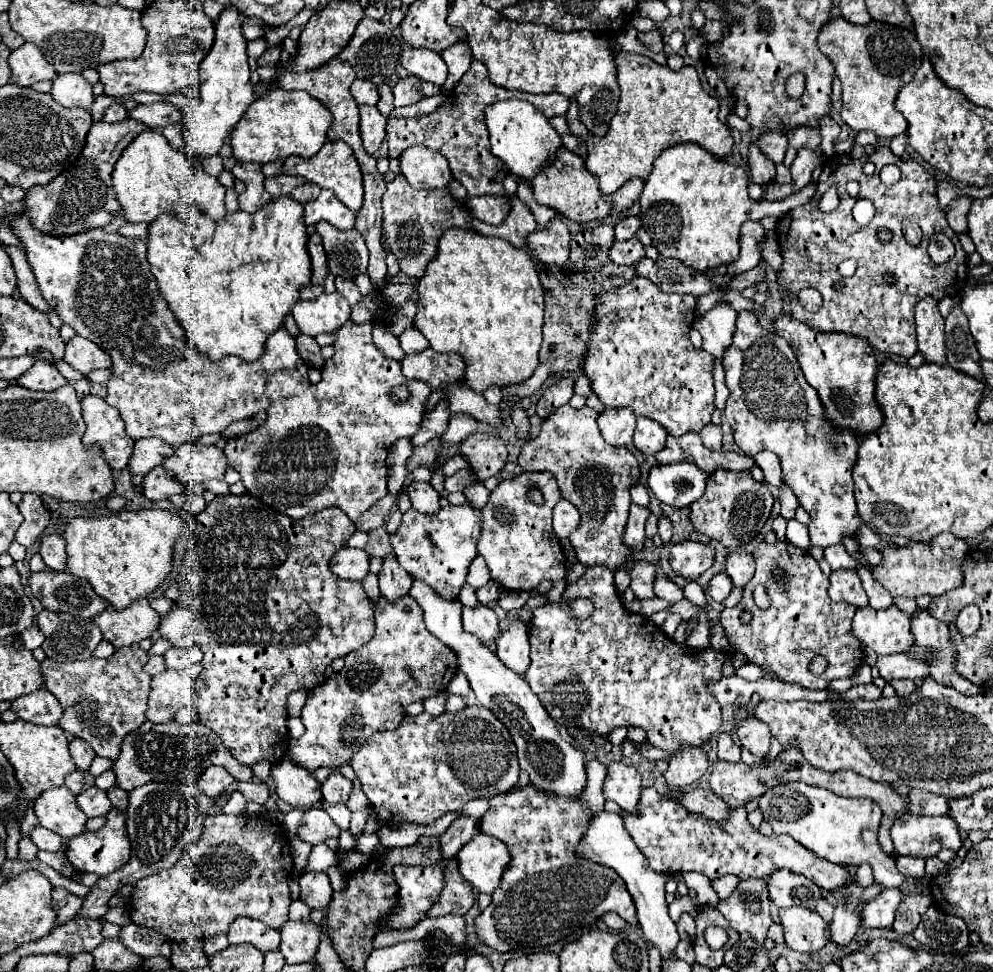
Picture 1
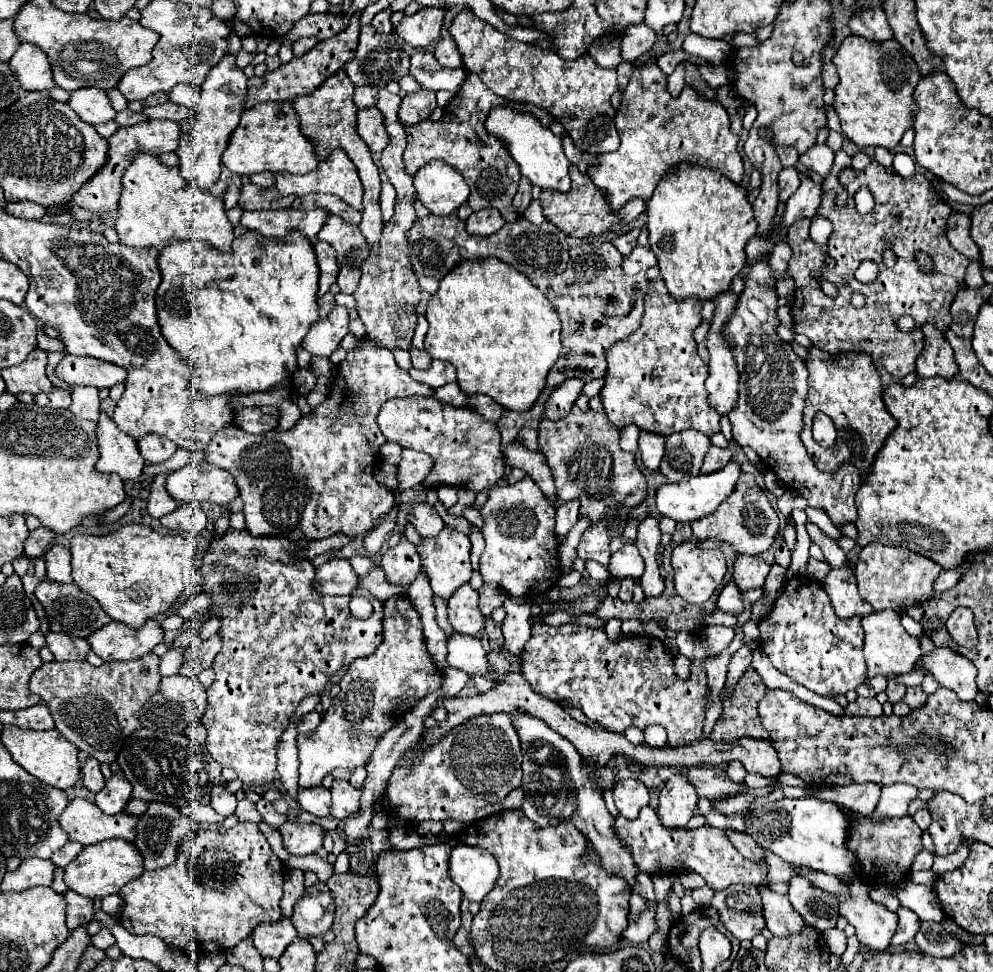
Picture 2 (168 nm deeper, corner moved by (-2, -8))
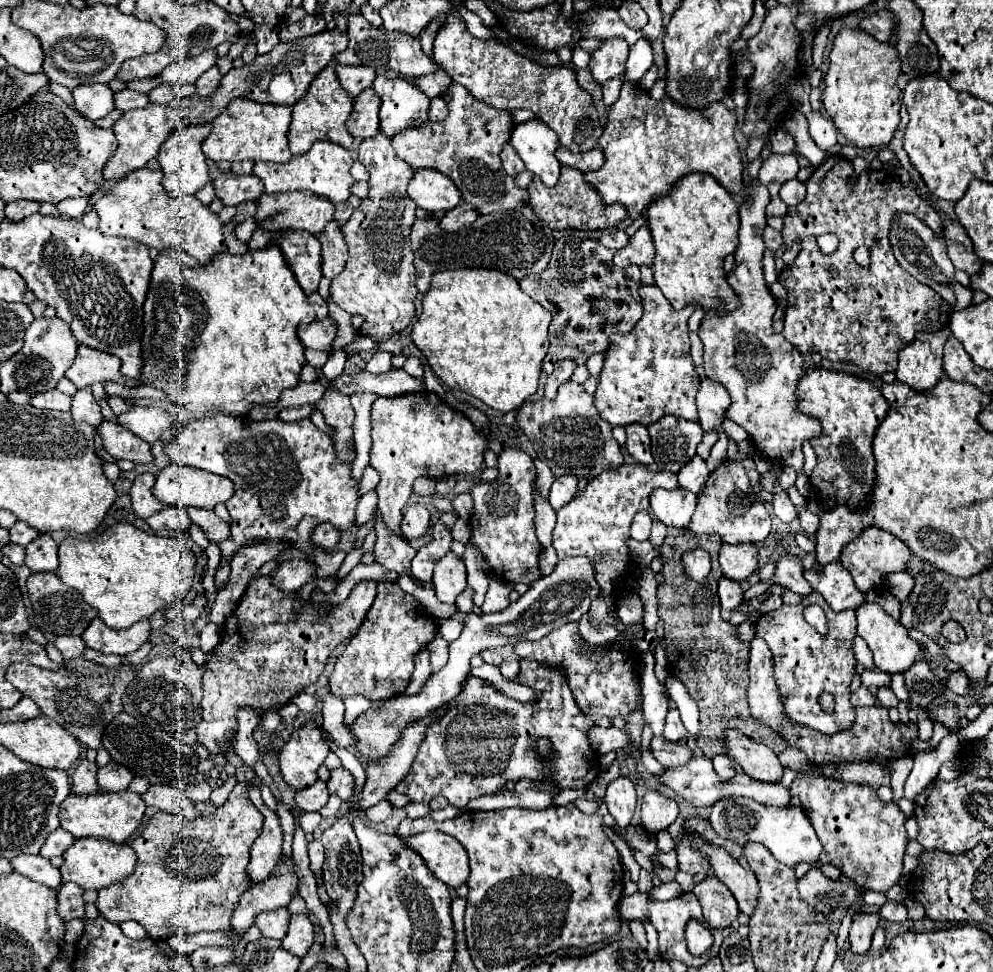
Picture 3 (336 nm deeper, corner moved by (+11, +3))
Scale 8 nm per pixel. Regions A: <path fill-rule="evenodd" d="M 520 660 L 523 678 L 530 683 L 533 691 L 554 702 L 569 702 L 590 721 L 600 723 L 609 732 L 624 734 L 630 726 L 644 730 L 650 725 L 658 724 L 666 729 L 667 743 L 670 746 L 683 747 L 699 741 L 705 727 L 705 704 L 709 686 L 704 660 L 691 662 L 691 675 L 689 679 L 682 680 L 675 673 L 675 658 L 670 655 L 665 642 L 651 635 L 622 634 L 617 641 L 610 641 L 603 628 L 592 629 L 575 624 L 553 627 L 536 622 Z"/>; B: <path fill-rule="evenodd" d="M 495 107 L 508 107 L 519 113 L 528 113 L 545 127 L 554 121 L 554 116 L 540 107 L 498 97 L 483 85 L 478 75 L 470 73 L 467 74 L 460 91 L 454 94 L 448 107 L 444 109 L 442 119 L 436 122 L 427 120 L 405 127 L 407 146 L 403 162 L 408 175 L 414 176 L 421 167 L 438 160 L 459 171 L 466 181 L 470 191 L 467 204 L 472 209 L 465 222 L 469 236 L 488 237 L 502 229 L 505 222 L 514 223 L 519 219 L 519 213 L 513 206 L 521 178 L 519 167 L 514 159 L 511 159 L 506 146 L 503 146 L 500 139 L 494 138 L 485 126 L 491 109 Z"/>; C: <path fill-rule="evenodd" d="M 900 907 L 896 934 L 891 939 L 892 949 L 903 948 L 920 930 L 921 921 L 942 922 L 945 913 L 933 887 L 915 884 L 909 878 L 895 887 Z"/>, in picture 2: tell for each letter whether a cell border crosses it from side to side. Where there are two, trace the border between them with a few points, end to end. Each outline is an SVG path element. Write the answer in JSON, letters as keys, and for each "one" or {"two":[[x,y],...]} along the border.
{"A":"one","B":{"two":[[472,212],[485,207],[493,207],[501,214],[505,221]]},"C":{"two":[[900,906],[906,906],[921,920]]}}

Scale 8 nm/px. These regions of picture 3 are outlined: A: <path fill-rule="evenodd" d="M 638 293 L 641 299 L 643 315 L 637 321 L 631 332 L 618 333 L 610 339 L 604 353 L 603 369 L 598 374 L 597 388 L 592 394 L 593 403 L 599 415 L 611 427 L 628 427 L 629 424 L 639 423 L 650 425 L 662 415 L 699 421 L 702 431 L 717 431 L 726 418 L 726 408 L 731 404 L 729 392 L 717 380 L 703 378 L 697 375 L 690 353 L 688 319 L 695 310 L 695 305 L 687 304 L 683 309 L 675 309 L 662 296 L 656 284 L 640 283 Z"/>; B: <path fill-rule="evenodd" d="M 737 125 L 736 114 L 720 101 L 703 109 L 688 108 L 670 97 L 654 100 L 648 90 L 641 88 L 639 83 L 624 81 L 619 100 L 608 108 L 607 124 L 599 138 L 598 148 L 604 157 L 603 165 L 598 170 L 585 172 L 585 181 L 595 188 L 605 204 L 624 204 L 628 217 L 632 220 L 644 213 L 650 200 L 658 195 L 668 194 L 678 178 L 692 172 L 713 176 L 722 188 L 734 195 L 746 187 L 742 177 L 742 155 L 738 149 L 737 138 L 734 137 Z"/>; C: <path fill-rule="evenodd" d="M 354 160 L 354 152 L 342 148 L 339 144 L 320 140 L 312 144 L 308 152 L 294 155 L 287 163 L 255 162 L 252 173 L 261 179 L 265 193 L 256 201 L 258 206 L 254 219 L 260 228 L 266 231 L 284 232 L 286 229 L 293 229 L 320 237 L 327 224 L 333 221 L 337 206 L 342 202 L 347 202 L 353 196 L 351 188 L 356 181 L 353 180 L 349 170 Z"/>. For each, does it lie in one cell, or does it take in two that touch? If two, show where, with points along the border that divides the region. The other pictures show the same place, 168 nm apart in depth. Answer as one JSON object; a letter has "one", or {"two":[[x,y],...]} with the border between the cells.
{"A":{"two":[[700,380],[694,398],[698,420]]},"B":"one","C":{"two":[[265,193],[294,190],[311,191],[314,194],[325,195],[336,206]]}}

